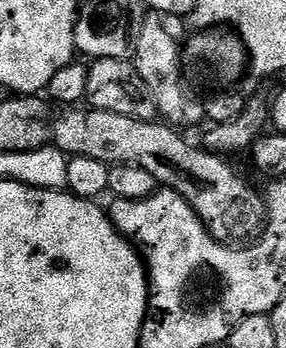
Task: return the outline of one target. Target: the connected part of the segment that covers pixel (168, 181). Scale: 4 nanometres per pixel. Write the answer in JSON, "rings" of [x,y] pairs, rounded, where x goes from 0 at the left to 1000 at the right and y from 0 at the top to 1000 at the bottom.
{"rings":[[[238,307],[192,339],[182,394],[192,425],[241,451],[343,457],[343,468],[479,474],[538,503],[549,534],[605,543],[671,589],[752,693],[853,710],[892,695],[930,644],[930,578],[909,566],[780,463],[713,428],[654,417],[598,359],[542,348],[486,348],[399,319],[318,307]]]}

